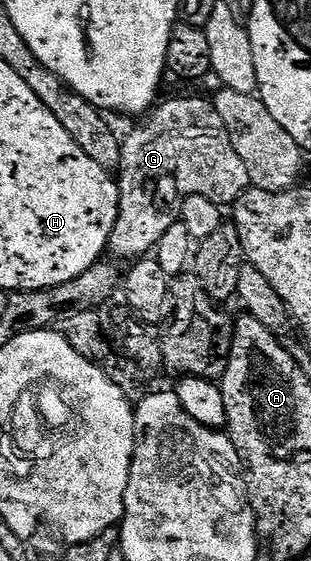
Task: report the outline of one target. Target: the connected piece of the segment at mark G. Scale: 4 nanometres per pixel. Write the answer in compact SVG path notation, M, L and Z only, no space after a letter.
M206 97L163 102L154 105L146 122L124 135L121 143L121 164L115 178L121 187L119 216L107 247L117 260L136 260L156 251L167 228L178 222L186 198L201 195L211 202L232 204L250 189L247 167L239 160L212 101Z

